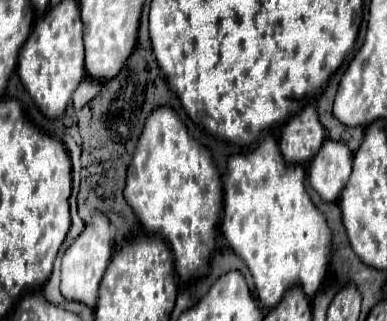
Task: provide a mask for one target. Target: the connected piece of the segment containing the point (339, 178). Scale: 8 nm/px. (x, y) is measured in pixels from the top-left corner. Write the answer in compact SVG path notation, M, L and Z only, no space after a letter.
M327 139L311 161L309 185L323 201L337 201L351 175L351 151L339 141Z

